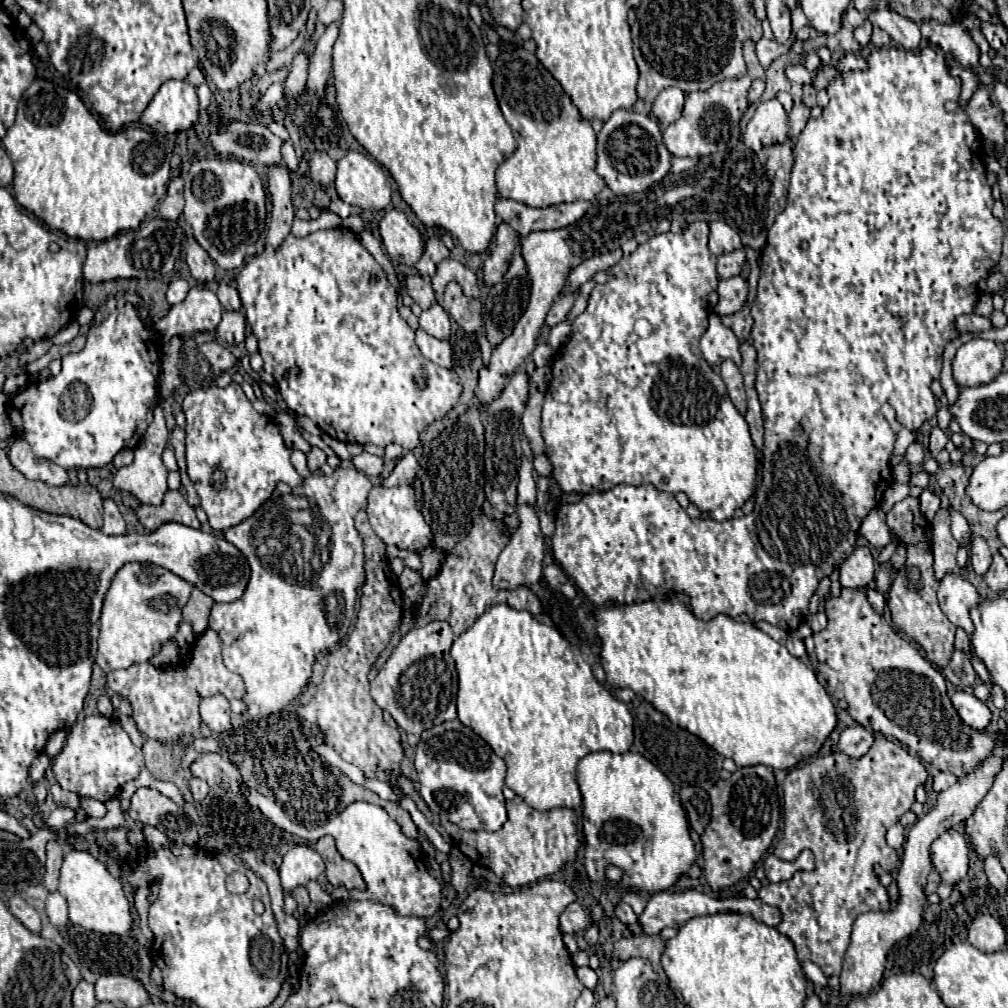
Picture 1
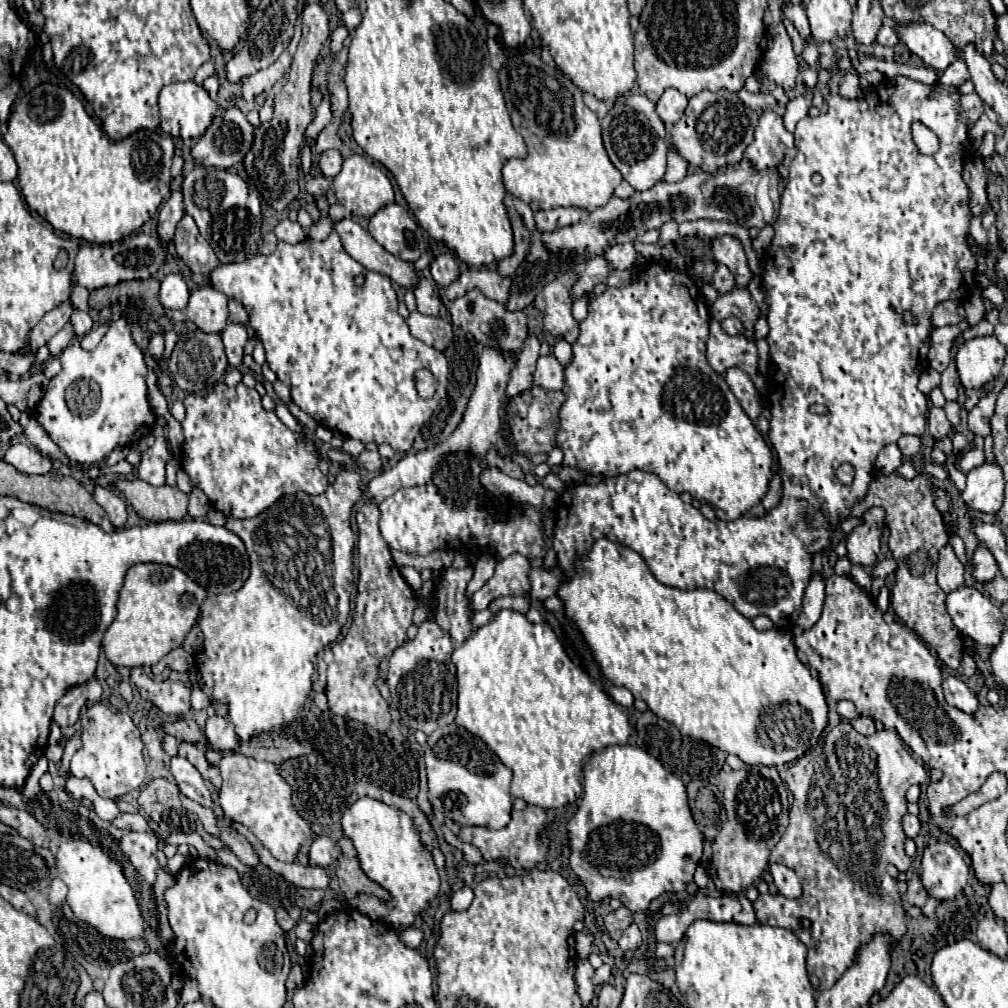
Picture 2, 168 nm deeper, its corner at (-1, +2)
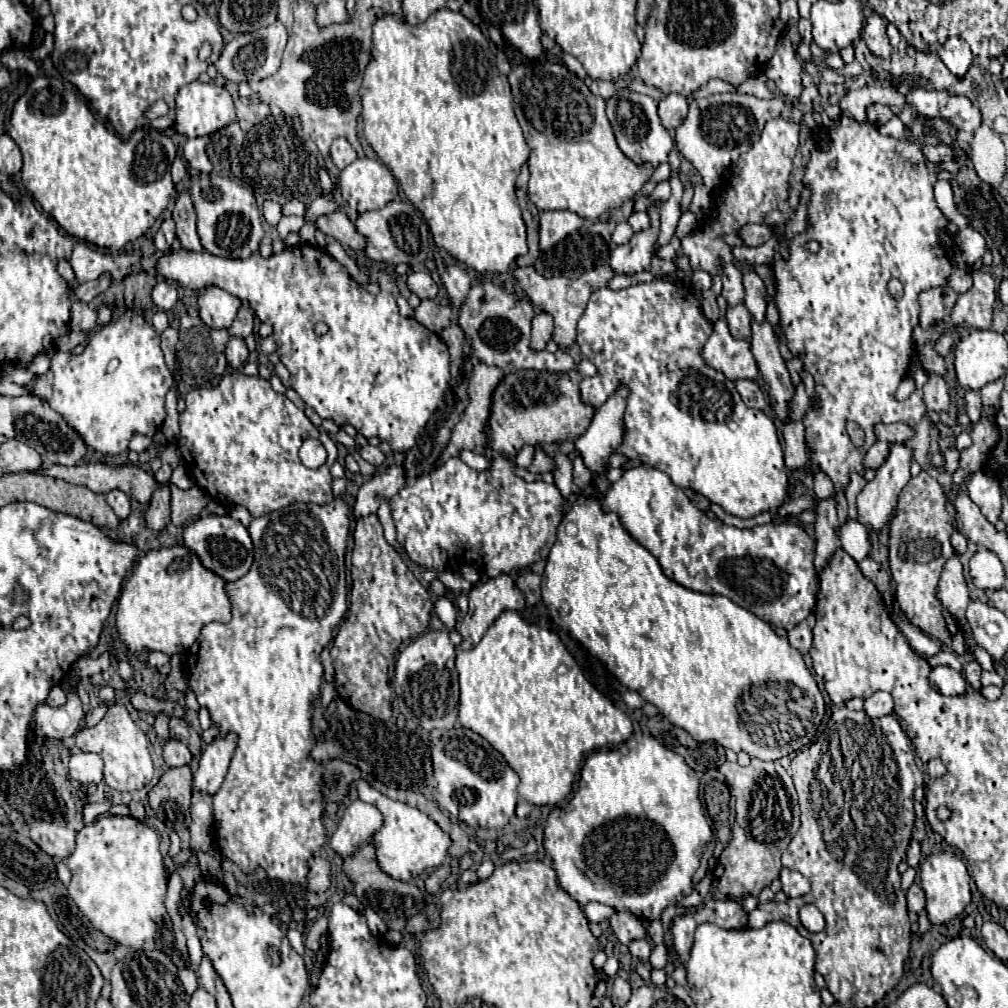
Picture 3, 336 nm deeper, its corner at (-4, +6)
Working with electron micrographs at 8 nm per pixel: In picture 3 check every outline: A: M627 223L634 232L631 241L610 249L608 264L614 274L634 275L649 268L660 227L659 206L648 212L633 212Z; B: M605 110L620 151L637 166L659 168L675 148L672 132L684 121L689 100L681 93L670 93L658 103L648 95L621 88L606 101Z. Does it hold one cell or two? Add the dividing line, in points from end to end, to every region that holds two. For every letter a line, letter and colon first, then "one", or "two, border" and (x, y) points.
A: two, border (647, 212), (650, 219), (649, 226), (645, 230), (634, 234)
B: two, border (658, 103), (656, 111), (659, 120), (672, 131)

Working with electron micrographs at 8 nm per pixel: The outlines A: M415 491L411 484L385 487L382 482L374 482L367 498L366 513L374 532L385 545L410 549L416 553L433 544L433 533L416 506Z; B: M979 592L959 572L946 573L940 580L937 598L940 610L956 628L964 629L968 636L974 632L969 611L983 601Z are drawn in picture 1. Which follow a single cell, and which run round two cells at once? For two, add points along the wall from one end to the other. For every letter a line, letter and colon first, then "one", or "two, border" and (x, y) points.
A: one
B: one

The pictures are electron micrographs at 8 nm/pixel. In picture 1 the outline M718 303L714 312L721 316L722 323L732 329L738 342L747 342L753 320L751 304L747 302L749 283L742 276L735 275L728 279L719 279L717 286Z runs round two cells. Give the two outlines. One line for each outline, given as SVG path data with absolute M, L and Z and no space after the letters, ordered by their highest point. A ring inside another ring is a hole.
M740 274L728 279L719 279L717 292L719 300L714 312L718 316L731 315L739 312L746 304L749 283Z
M746 302L739 312L721 316L721 320L726 327L732 329L738 342L747 342L753 325L753 320L751 319L751 304L749 302Z

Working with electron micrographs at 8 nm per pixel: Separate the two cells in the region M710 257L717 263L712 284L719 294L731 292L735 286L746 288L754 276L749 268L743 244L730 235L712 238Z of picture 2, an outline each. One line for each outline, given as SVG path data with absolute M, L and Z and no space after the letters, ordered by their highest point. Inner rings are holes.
M730 235L712 238L710 242L710 257L717 264L722 263L729 268L729 271L732 271L736 286L746 288L754 273L749 268L743 244Z
M718 263L716 266L716 271L712 278L712 284L715 286L714 288L719 294L731 292L731 290L736 286L732 271L729 271L729 268L722 263Z

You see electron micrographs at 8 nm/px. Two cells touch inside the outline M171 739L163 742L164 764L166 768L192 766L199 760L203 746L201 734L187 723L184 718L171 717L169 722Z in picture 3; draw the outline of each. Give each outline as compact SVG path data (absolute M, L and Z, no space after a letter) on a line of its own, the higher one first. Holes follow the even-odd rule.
M171 717L169 722L169 733L176 740L180 740L188 746L194 761L199 760L203 746L201 734L198 734L195 729L187 723L184 718Z
M173 737L163 742L162 754L164 754L164 761L168 763L164 764L166 768L192 766L195 763L188 746Z

